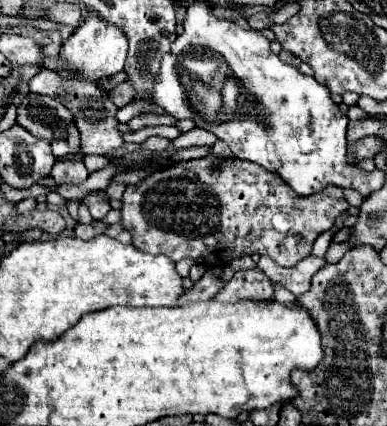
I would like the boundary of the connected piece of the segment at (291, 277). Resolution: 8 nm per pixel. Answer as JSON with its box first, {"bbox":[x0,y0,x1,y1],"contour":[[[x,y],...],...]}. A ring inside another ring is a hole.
{"bbox":[258,255,326,297],"contour":[[[262,255],[258,261],[258,267],[274,281],[284,285],[290,293],[294,293],[296,297],[300,297],[302,293],[308,291],[310,287],[310,279],[312,275],[322,269],[326,265],[324,257],[316,257],[316,255],[308,255],[304,257],[300,263],[296,263],[294,267],[282,267],[276,261],[272,261],[268,255]]]}

